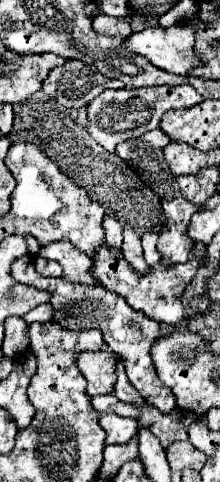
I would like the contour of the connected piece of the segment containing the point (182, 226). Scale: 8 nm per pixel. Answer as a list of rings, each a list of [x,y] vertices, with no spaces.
[[[156,128],[156,130],[148,132],[148,134],[144,134],[142,138],[138,138],[138,140],[122,142],[116,148],[116,154],[122,160],[126,160],[128,166],[140,176],[140,180],[144,180],[144,184],[150,186],[160,198],[160,204],[164,208],[164,218],[166,218],[164,228],[160,230],[160,238],[158,238],[158,252],[162,254],[162,262],[182,262],[182,260],[190,260],[190,254],[192,254],[192,248],[194,248],[194,240],[188,236],[190,216],[192,216],[192,212],[198,212],[202,206],[190,204],[182,196],[180,186],[176,184],[174,174],[172,174],[170,166],[164,160],[164,146],[166,144],[170,144],[170,138],[160,128]]]

